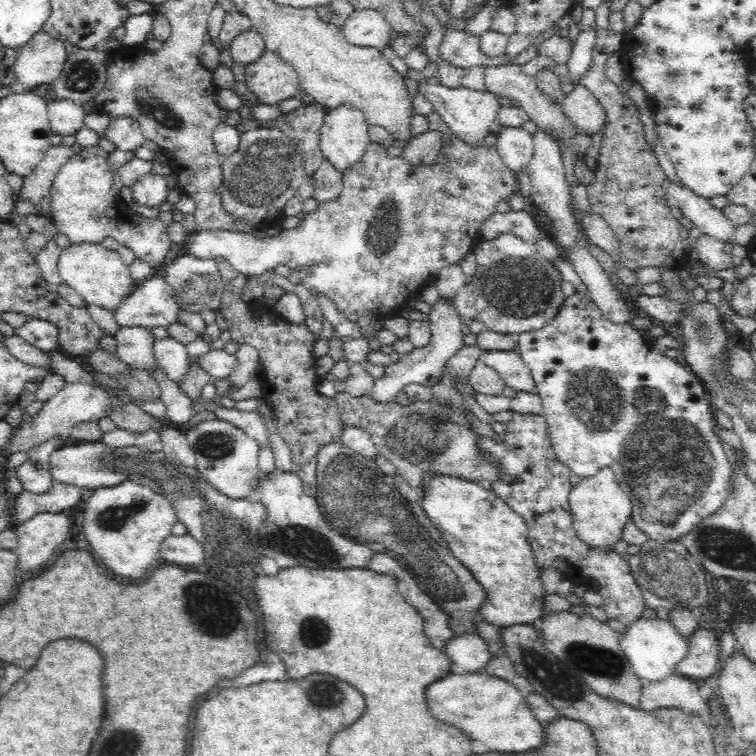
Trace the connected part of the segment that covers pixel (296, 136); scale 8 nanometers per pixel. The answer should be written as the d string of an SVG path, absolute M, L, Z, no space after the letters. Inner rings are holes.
M308 102L296 110L282 114L277 120L276 126L296 143L304 170L311 176L325 161L319 147L319 132L326 113L326 108L321 104Z

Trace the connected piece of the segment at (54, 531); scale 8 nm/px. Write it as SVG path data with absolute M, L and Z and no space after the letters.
M68 512L38 513L32 518L14 526L18 537L18 546L14 551L20 572L32 572L44 566L54 548L58 548L70 530Z

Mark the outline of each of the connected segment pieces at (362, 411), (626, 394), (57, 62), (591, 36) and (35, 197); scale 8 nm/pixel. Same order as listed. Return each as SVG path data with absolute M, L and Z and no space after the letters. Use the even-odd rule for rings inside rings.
M465 345L456 352L452 358L447 360L446 368L439 381L432 383L428 390L432 400L430 402L410 401L407 405L398 403L395 399L388 402L382 402L374 399L372 394L362 396L352 396L346 390L336 391L333 396L336 407L340 413L341 419L350 427L356 427L367 432L372 437L373 443L378 449L376 456L376 465L386 475L393 477L394 486L400 489L400 485L410 484L412 488L420 488L420 492L424 492L424 476L426 474L441 474L441 476L452 476L465 480L466 482L474 482L489 486L496 484L504 478L503 468L498 461L494 461L492 457L486 457L484 451L478 447L479 434L474 432L470 426L470 406L466 404L462 392L458 388L466 388L469 384L467 378L469 372L474 368L476 361L480 358L482 351L472 345Z
M574 292L564 301L560 314L548 327L540 331L531 331L516 336L516 339L515 350L518 351L526 366L530 369L532 378L536 381L536 389L538 389L536 393L542 399L541 415L546 419L550 442L556 457L580 478L595 475L598 470L609 467L614 472L621 489L629 496L632 505L632 520L642 532L646 533L649 539L660 542L680 542L694 526L701 524L708 516L716 514L726 504L726 500L732 494L732 477L735 476L736 471L733 470L732 463L724 452L724 446L720 444L720 439L718 439L716 430L714 430L716 417L713 415L713 407L706 394L706 388L698 376L684 364L658 353L654 347L648 345L640 337L640 332L636 329L628 325L613 324L609 319L604 318L597 304L592 300L586 300L580 292Z
M40 30L17 49L13 73L19 87L26 90L52 84L60 76L66 59L64 42Z
M582 28L576 42L572 44L571 54L567 62L571 82L580 85L582 76L592 66L592 52L596 42L596 29Z
M52 146L34 167L34 170L23 177L24 184L20 190L20 200L26 200L26 203L36 207L38 216L50 220L54 217L51 196L54 178L61 166L68 162L73 154L72 147Z

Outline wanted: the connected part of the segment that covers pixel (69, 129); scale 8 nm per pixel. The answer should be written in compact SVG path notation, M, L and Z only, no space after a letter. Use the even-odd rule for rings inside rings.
M68 99L47 102L49 125L53 134L74 136L84 126L86 112Z

